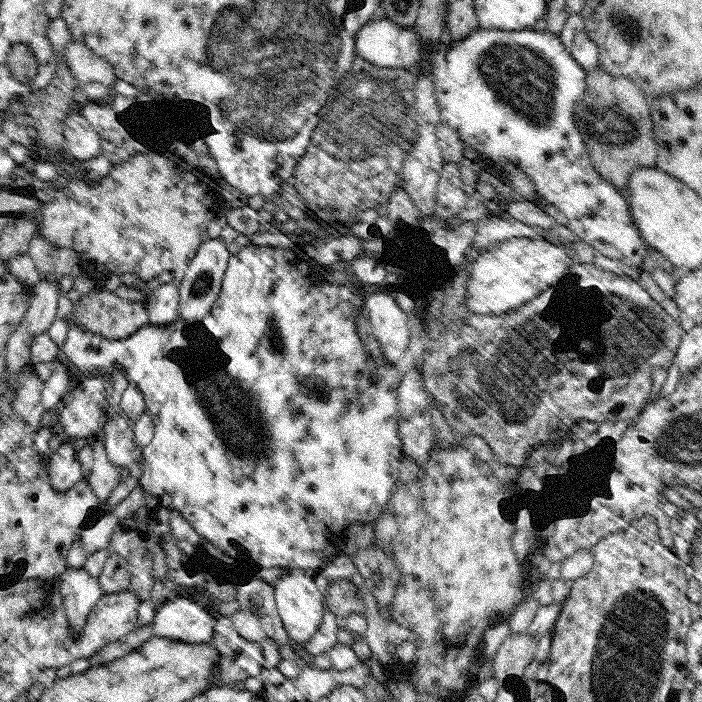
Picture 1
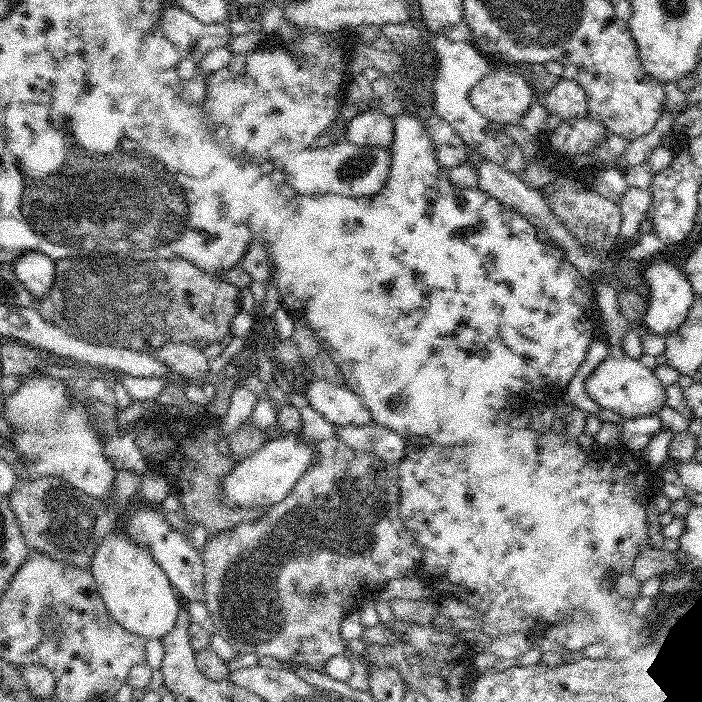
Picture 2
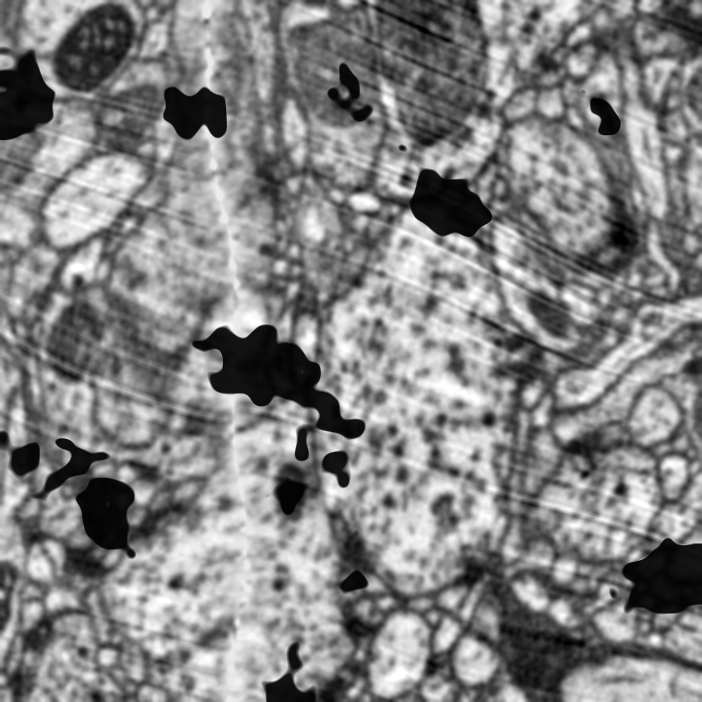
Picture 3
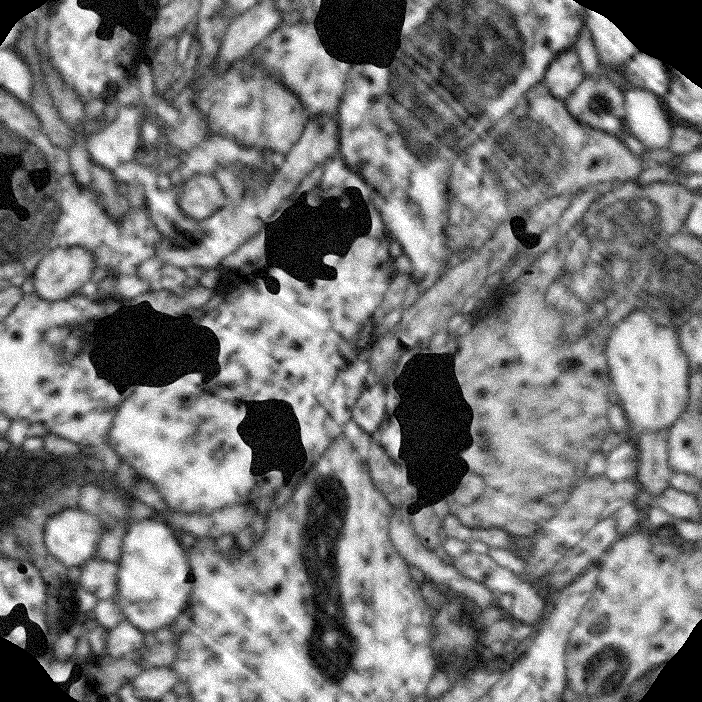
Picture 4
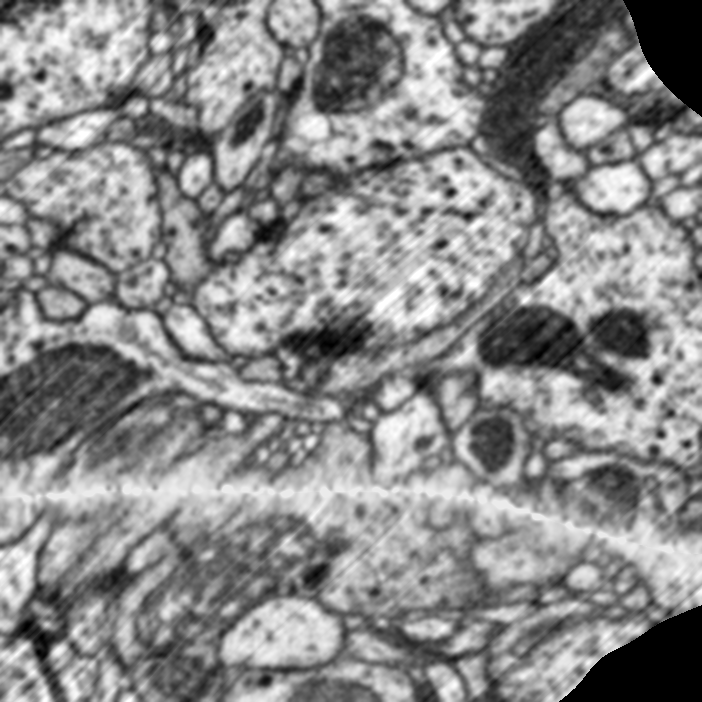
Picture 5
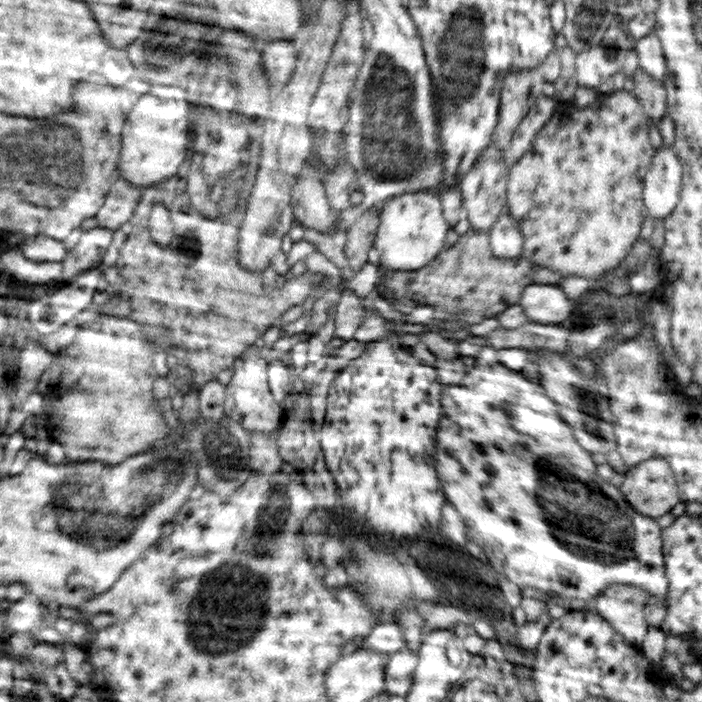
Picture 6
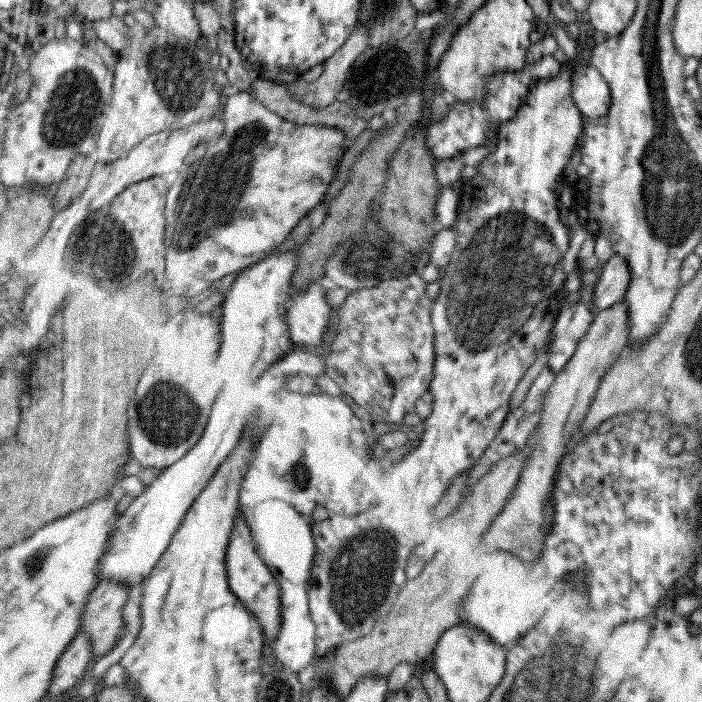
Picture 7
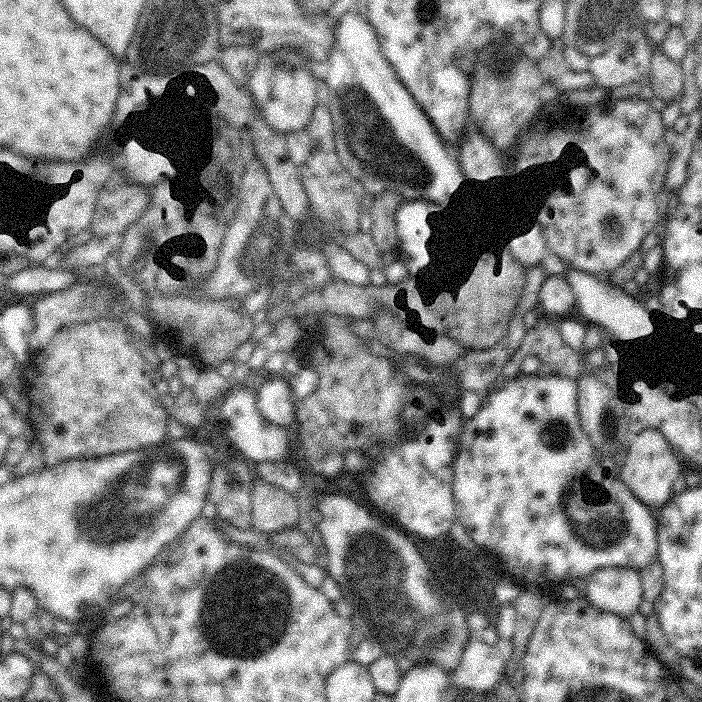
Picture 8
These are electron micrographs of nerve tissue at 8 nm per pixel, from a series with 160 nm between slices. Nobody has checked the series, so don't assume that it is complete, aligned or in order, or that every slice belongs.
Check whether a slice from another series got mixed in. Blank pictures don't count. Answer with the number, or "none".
7

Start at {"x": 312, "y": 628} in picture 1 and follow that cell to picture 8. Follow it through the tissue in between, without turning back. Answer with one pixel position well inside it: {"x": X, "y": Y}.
{"x": 349, "y": 691}

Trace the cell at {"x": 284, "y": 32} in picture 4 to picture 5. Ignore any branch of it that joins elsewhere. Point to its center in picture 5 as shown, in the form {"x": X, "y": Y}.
{"x": 81, "y": 274}

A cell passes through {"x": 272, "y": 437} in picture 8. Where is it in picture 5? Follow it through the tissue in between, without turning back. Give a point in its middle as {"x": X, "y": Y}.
{"x": 401, "y": 440}

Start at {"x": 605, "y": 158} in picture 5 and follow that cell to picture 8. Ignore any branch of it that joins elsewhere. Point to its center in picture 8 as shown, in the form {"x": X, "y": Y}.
{"x": 385, "y": 673}

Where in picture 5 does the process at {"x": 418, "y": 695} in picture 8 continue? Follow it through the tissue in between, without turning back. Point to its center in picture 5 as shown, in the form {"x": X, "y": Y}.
{"x": 587, "y": 121}

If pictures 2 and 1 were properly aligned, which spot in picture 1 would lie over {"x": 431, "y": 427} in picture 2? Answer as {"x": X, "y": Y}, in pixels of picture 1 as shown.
{"x": 382, "y": 431}

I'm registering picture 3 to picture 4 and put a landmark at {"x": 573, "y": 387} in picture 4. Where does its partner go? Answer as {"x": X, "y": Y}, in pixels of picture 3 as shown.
{"x": 157, "y": 233}

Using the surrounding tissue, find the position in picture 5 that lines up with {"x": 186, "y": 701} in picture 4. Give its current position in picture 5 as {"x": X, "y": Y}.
{"x": 690, "y": 229}

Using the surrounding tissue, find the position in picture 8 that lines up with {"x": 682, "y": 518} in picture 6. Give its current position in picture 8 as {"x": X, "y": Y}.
{"x": 682, "y": 491}

